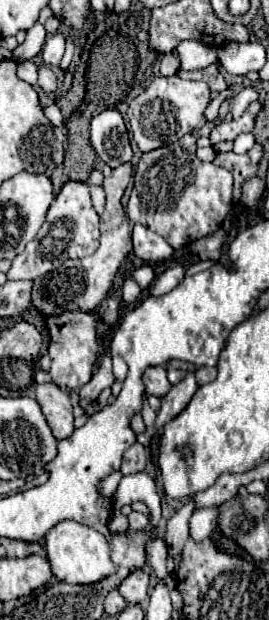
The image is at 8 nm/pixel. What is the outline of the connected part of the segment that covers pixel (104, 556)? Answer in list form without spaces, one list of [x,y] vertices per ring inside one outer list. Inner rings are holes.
[[[62,521],[56,527],[52,527],[46,533],[44,549],[46,549],[46,557],[50,561],[52,573],[59,581],[68,584],[96,583],[100,579],[112,575],[112,571],[114,571],[108,541],[98,531],[84,527],[76,521]]]

